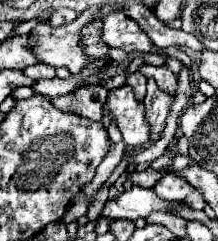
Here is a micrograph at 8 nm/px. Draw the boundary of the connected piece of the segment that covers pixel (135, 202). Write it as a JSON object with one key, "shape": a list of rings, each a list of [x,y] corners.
{"shape":[[[132,187],[126,193],[116,195],[112,201],[106,201],[104,207],[104,217],[114,217],[114,219],[130,219],[136,221],[138,217],[146,219],[152,211],[162,211],[162,213],[176,213],[182,207],[188,207],[182,201],[166,201],[160,199],[154,189],[144,189],[144,187]]]}

